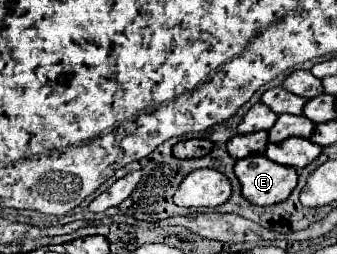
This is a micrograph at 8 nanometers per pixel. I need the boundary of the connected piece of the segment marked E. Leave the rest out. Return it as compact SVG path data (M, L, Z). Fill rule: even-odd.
M262 154L242 158L234 166L242 186L242 196L256 206L284 202L296 188L296 170L276 164Z

